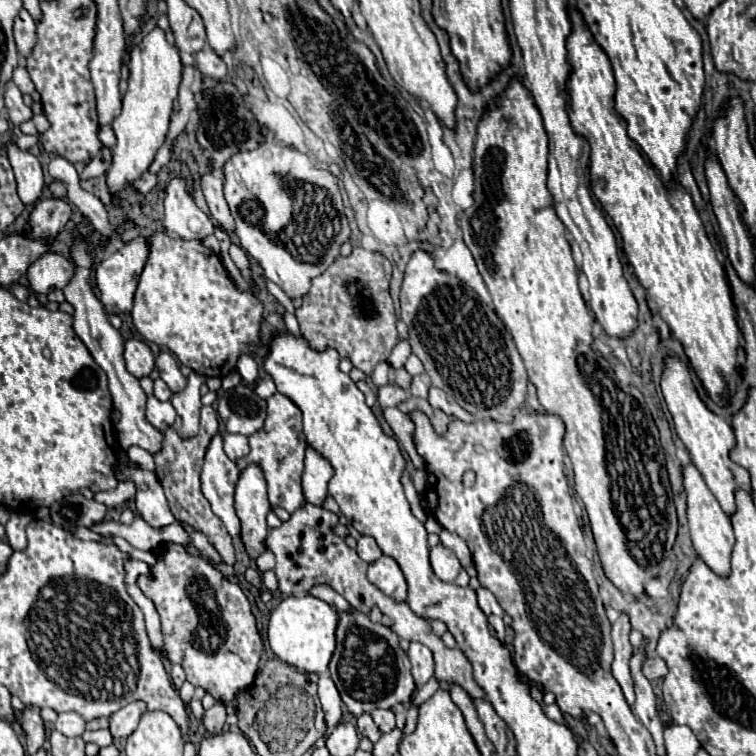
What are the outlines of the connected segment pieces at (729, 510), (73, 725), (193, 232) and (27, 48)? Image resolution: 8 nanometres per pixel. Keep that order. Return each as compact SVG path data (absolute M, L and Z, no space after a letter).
M678 357L666 359L666 369L662 373L662 395L666 399L668 411L672 413L676 433L682 439L682 443L686 445L694 467L702 473L706 485L718 499L722 511L728 517L732 517L734 509L736 509L734 491L744 489L746 493L750 493L750 473L746 473L746 469L742 469L740 465L734 465L734 461L730 461L730 449L734 449L734 429L730 429L728 421L714 415L712 411L708 411L708 407L702 403L702 399L698 397L698 393L692 385L688 367Z
M60 713L54 727L64 733L66 737L78 737L84 733L86 721L78 713Z
M174 177L166 185L164 227L180 239L206 239L214 233L212 219L198 209L184 177Z
M22 9L18 13L18 17L14 19L14 39L16 39L16 47L18 47L20 57L28 59L38 37L36 37L36 23L26 9Z

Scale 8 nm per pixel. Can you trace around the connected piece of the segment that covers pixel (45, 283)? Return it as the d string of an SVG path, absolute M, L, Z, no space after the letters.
M44 253L34 261L26 273L28 285L34 293L52 293L54 289L64 289L72 279L72 263L58 253Z

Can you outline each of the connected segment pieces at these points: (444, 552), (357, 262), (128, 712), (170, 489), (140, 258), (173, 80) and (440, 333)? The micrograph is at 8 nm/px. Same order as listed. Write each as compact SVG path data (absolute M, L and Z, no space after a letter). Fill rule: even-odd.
M436 545L430 549L430 565L432 565L434 573L442 581L448 581L448 583L454 583L460 569L462 569L458 557L450 549L446 549L444 545Z
M354 247L350 257L338 257L332 267L312 279L310 291L302 297L302 307L296 309L296 319L308 345L314 351L336 349L340 357L350 359L356 369L370 375L376 363L388 359L398 341L396 313L388 293L390 277L392 263L382 253ZM358 297L366 301L366 309L360 307Z
M142 701L130 703L124 709L116 711L110 717L110 727L108 727L110 733L112 733L112 739L114 741L126 739L130 733L134 733L134 729L138 727L138 721L140 721L140 717L142 717L144 711L146 711L146 705Z
M202 407L202 415L200 415L200 433L192 439L180 439L178 433L170 427L164 431L164 443L160 453L154 455L156 461L156 475L164 487L166 499L170 503L170 511L174 513L174 517L178 521L184 521L192 527L196 527L198 531L202 531L210 545L214 545L214 549L220 553L220 557L226 563L234 563L234 547L232 547L232 539L226 531L226 527L222 525L222 521L212 513L210 503L206 501L202 489L200 489L200 473L202 473L202 461L206 455L206 449L214 437L214 433L218 433L218 415L214 411L214 407Z
M140 235L96 267L100 301L104 303L108 313L118 315L132 309L136 283L146 265L148 255L150 255L148 239Z
M158 27L150 31L132 49L128 67L130 67L130 79L128 79L128 91L122 99L122 113L112 123L118 143L112 149L114 159L106 173L106 185L114 201L118 201L120 193L128 185L132 185L144 171L148 171L156 151L162 147L170 125L172 101L174 97L178 97L178 85L182 75L180 55L166 43L164 31Z
M416 249L406 265L400 319L408 325L408 343L424 363L432 385L454 397L476 419L512 421L514 411L524 407L528 375L510 331L470 285L436 269L430 251Z

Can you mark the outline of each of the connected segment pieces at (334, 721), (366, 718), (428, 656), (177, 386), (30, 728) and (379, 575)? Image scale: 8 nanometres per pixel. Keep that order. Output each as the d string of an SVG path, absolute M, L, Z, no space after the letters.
M320 675L318 697L320 697L322 709L326 713L326 725L330 729L336 727L342 717L342 699L340 699L340 693L338 693L334 681L330 679L330 675Z
M364 713L362 717L358 717L358 731L364 735L364 737L368 737L370 741L376 741L382 733L380 733L380 729L376 727L376 723L372 721L372 717L368 715L368 713Z
M410 643L408 657L412 663L412 675L416 685L424 685L434 675L434 657L422 643Z
M162 351L162 353L156 357L156 365L158 365L158 369L160 369L160 377L162 377L164 383L170 387L172 393L180 393L180 391L186 387L186 377L180 373L176 359L174 359L168 351Z
M26 709L20 715L20 723L22 723L24 731L26 731L26 741L28 741L26 751L30 755L34 755L44 743L44 723L42 723L42 719L40 719L36 709Z
M382 555L368 567L368 581L376 585L382 593L386 593L394 601L406 601L408 585L402 575L402 569L392 557Z

